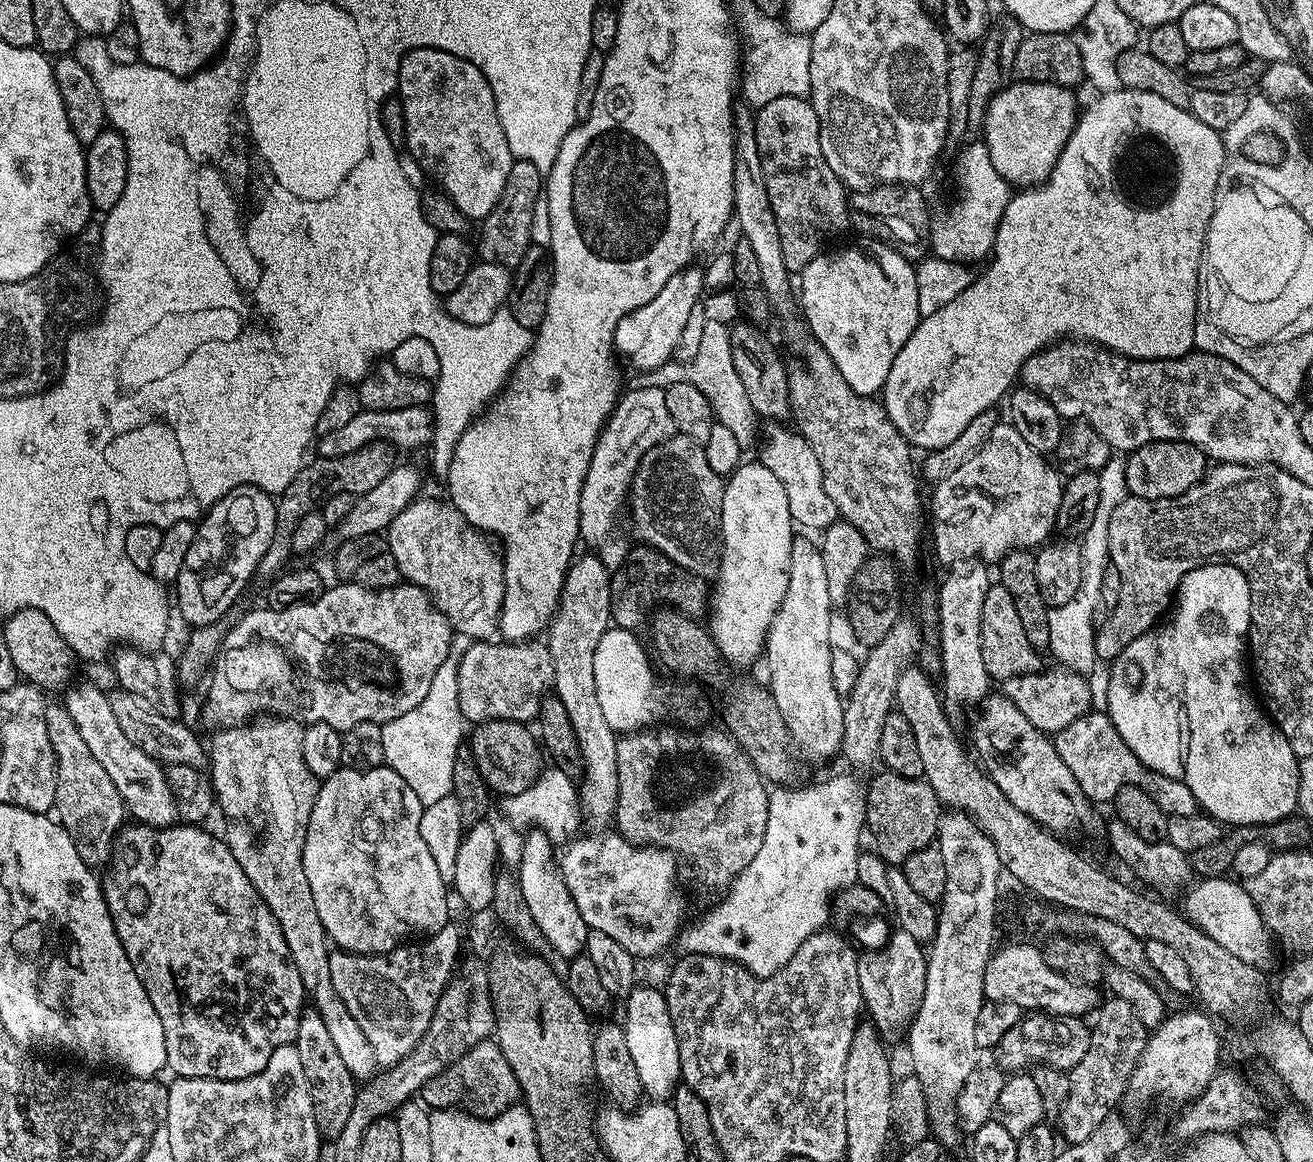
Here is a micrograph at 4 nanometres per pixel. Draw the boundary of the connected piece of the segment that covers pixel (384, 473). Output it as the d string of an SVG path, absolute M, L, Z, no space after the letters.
M377 442L354 454L346 454L342 458L320 456L315 458L316 460L309 459L294 478L294 482L290 482L290 486L286 486L286 490L279 493L276 500L274 538L270 538L270 546L260 560L259 579L262 578L265 582L271 581L289 567L288 559L293 559L294 556L292 551L294 529L306 514L317 511L323 505L326 494L351 492L353 497L358 497L374 490L374 486L378 486L378 482L382 482L382 478L386 478L392 472L394 467L392 455L394 455L393 449L387 443Z

